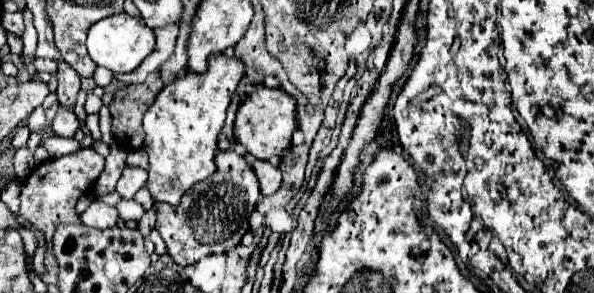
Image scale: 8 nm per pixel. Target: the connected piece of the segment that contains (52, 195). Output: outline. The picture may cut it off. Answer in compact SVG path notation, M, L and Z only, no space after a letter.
M92 147L78 149L70 155L62 155L58 159L48 159L46 163L38 165L34 173L26 179L26 183L20 189L20 215L32 223L34 229L42 231L46 241L52 239L52 231L56 225L66 223L78 223L80 215L76 213L74 205L76 201L88 193L92 183L100 177L104 171L104 157L98 155Z

